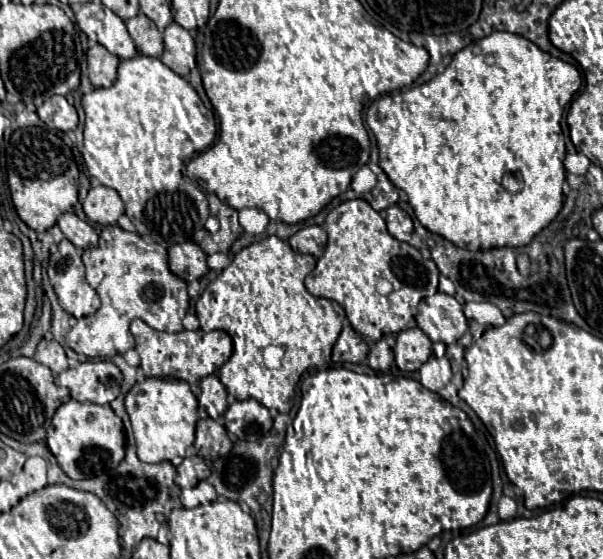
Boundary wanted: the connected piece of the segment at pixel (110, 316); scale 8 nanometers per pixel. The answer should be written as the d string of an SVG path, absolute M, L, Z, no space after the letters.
M104 227L100 243L84 251L86 279L100 295L102 307L88 317L82 317L66 335L66 343L80 355L110 359L134 349L130 323L142 319L158 331L184 331L182 319L188 311L188 285L172 275L166 261L166 249L158 243L148 243L138 233L124 231L122 227Z

